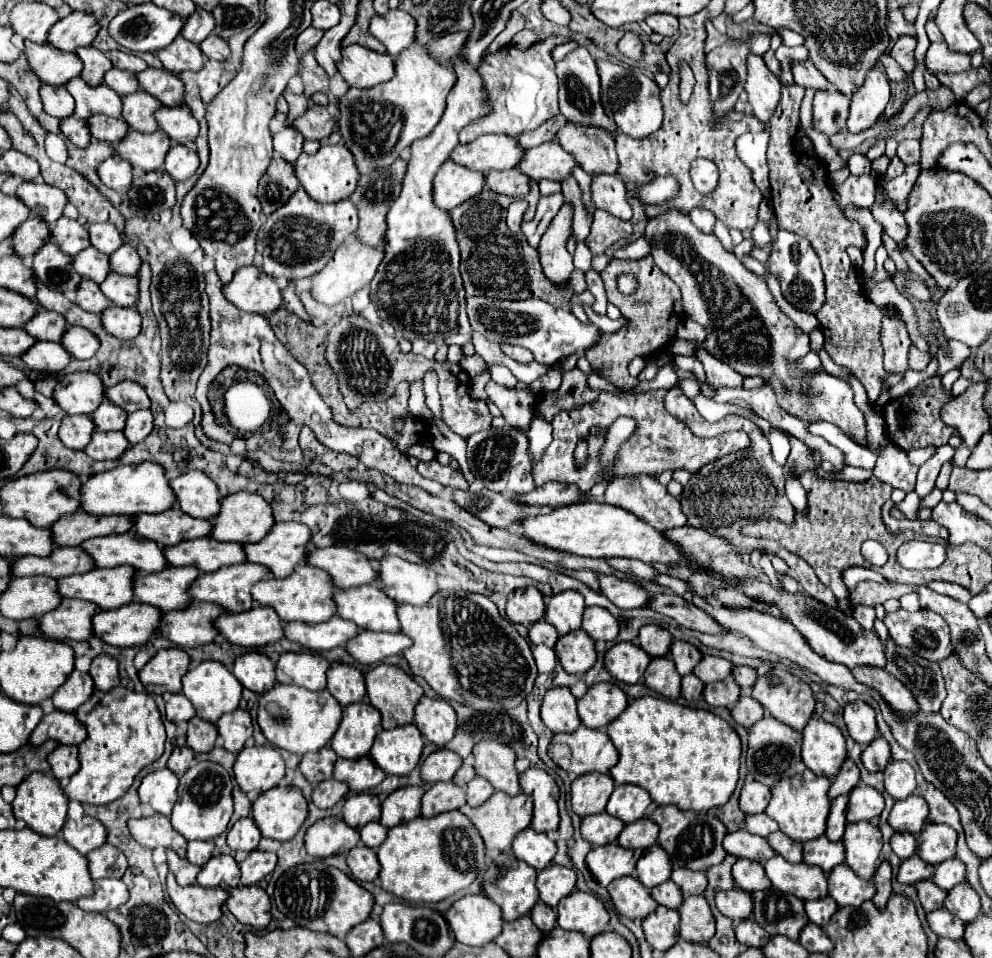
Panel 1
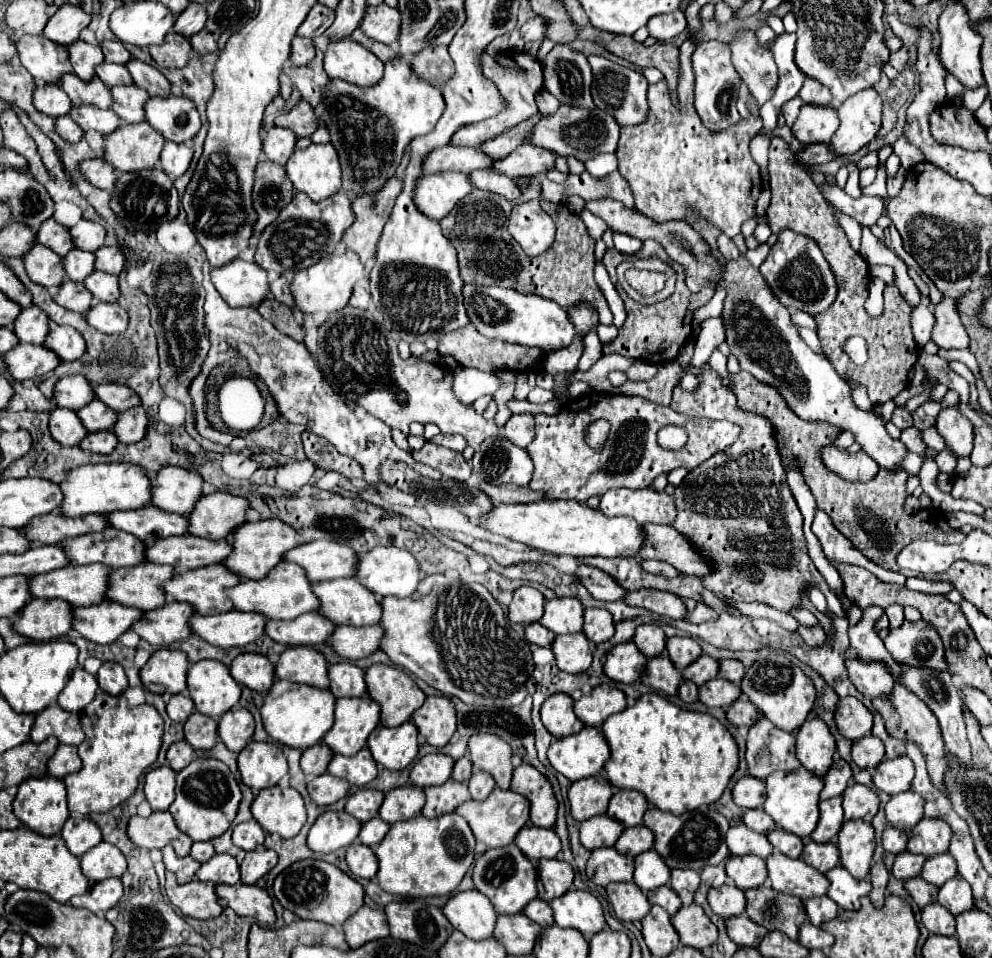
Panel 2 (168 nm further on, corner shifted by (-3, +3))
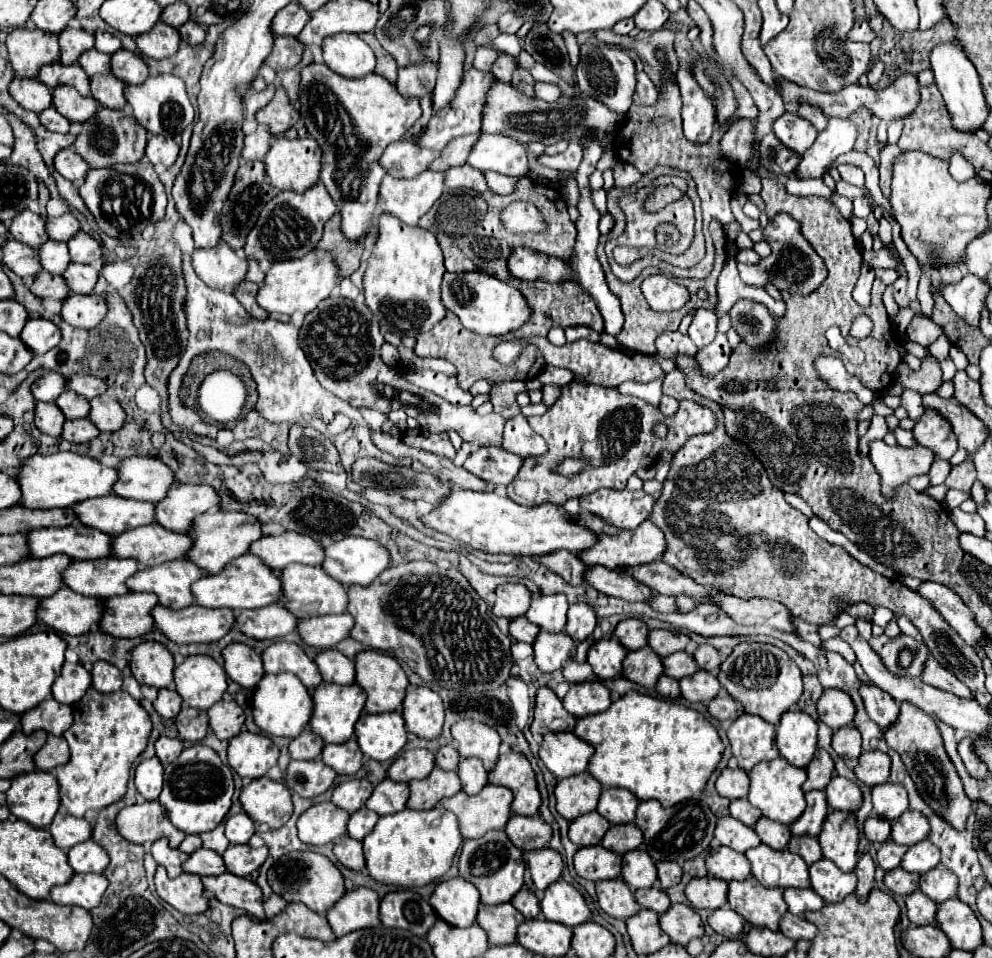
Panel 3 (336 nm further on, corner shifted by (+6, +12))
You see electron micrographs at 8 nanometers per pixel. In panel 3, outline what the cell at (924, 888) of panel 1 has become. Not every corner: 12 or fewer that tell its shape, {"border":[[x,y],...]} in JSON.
{"border":[[887,872],[883,882],[893,894],[919,890],[919,874]]}

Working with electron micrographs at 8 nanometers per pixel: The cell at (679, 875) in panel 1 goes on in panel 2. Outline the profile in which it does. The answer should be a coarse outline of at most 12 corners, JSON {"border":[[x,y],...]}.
{"border":[[674,869],[670,887],[696,891],[700,885],[698,871]]}

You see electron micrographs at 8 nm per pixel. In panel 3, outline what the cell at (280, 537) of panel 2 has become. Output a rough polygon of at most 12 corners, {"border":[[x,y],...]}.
{"border":[[207,512],[189,558],[219,574],[263,538],[245,512]]}

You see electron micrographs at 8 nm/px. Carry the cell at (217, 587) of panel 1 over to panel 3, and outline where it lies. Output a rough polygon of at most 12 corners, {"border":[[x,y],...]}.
{"border":[[173,560],[129,578],[133,592],[159,604],[195,604],[191,584],[205,572],[193,560]]}

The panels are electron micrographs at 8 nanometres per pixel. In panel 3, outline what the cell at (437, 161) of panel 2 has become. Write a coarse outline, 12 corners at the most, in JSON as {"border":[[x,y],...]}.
{"border":[[415,140],[387,146],[381,166],[395,178],[415,178],[441,152]]}

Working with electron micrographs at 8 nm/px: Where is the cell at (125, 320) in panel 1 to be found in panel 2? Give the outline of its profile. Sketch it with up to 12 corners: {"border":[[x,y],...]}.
{"border":[[96,303],[86,323],[106,335],[124,333],[128,313],[118,303]]}

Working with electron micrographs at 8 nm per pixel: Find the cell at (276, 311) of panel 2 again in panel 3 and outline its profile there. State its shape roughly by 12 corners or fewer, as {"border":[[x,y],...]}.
{"border":[[245,280],[237,286],[237,300],[255,318],[267,318],[269,312],[257,304],[259,286]]}

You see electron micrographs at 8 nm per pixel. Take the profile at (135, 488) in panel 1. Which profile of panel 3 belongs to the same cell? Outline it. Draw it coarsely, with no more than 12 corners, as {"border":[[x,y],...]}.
{"border":[[35,454],[17,476],[23,506],[65,508],[113,494],[91,456]]}

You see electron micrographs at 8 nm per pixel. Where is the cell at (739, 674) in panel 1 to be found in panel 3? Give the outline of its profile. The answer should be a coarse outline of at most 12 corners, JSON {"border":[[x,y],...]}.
{"border":[[713,646],[695,650],[697,666],[711,674],[719,672],[721,656]]}

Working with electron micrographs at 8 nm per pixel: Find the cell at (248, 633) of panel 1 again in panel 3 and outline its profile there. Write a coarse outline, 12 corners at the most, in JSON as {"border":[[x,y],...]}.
{"border":[[153,608],[155,626],[177,644],[221,640],[235,612]]}

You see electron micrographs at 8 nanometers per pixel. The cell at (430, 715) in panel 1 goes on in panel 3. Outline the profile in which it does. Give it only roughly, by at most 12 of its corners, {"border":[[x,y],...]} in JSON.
{"border":[[427,686],[407,692],[403,720],[419,738],[437,738],[443,702]]}

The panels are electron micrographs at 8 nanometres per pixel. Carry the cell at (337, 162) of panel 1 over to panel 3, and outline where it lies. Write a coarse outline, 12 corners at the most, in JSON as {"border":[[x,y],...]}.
{"border":[[275,138],[265,170],[277,190],[319,182],[313,138]]}

